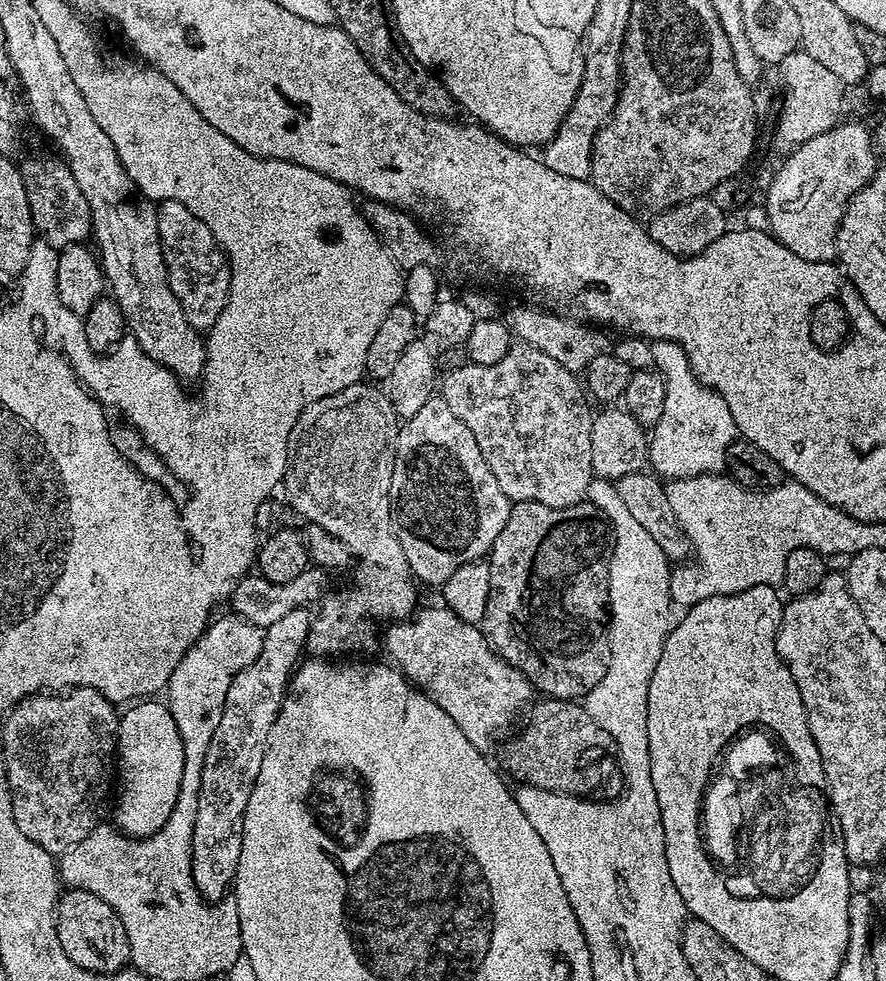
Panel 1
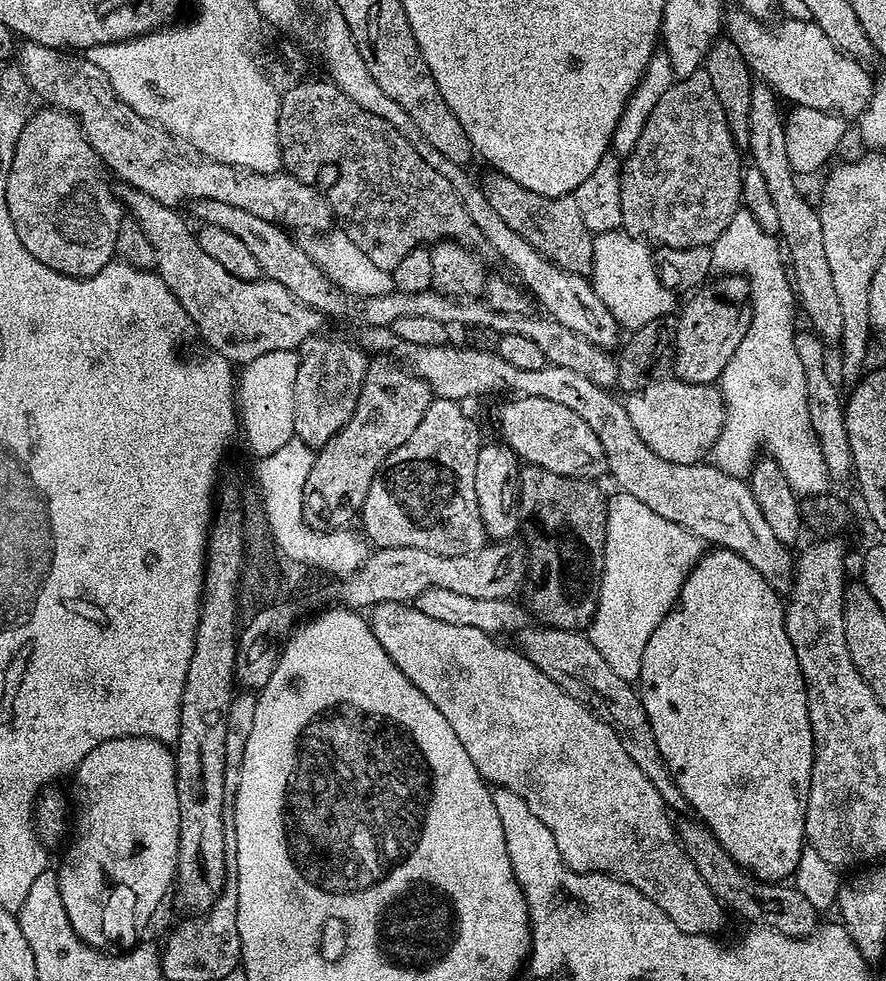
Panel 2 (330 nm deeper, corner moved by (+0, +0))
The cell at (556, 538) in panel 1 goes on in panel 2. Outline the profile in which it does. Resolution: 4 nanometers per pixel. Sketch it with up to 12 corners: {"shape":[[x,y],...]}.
{"shape":[[520,470],[526,607],[592,623],[608,502],[599,483]]}

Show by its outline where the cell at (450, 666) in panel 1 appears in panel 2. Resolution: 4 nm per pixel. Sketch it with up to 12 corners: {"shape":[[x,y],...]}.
{"shape":[[408,602],[374,638],[570,870],[726,916],[619,734]]}

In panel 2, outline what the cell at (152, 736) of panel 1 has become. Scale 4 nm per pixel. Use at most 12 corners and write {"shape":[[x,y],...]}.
{"shape":[[82,758],[55,869],[82,942],[128,950],[176,879],[176,758]]}

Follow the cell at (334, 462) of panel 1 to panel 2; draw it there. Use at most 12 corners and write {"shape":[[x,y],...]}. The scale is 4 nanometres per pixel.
{"shape":[[311,336],[298,349],[295,439],[319,450],[350,422],[369,357]]}

